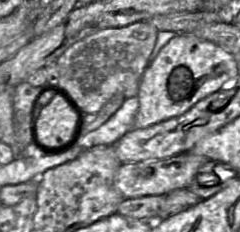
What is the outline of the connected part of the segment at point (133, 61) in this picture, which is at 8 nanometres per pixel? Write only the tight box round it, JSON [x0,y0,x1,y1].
[57,21,158,116]

